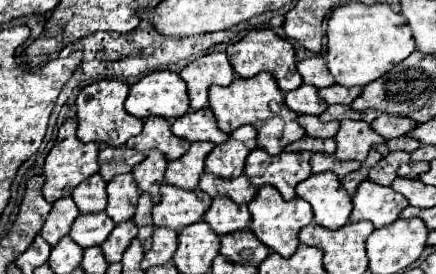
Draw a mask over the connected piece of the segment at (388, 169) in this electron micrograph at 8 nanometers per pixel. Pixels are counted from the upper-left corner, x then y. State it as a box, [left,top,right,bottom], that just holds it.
[368,151,412,185]

